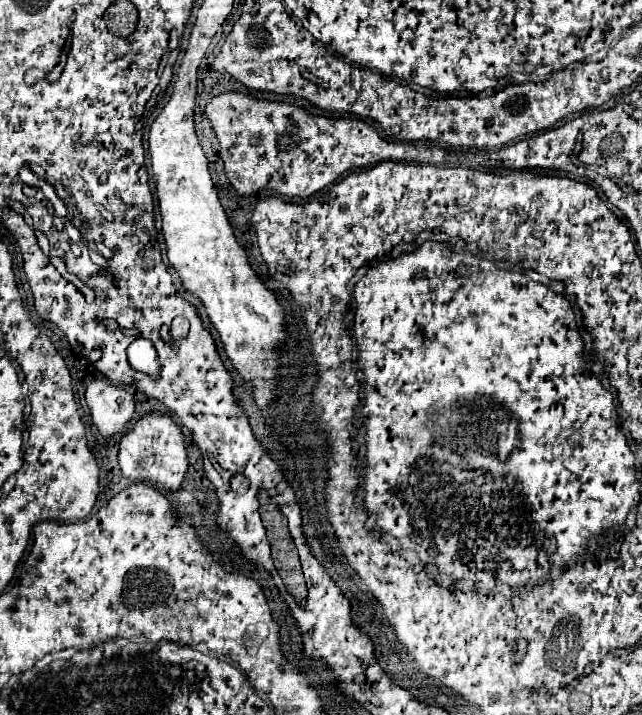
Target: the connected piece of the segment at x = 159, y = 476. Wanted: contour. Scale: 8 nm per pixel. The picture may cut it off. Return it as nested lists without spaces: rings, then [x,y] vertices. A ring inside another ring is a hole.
[[[161,411],[143,415],[119,441],[119,465],[123,477],[133,483],[145,481],[169,491],[179,489],[187,471],[187,445],[181,425],[177,425],[167,413]]]

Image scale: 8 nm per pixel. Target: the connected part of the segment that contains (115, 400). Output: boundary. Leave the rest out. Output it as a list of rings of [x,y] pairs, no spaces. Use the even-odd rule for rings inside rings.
[[[107,379],[91,381],[87,385],[85,397],[93,423],[103,435],[119,433],[133,417],[133,393],[123,385],[115,385]]]

